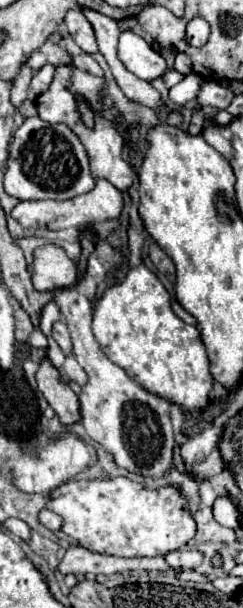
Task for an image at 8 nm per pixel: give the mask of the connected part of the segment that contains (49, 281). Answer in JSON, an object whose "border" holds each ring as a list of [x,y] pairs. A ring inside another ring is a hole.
{"border":[[[44,243],[34,249],[32,285],[36,291],[52,291],[60,283],[76,281],[76,263],[56,243]]]}

